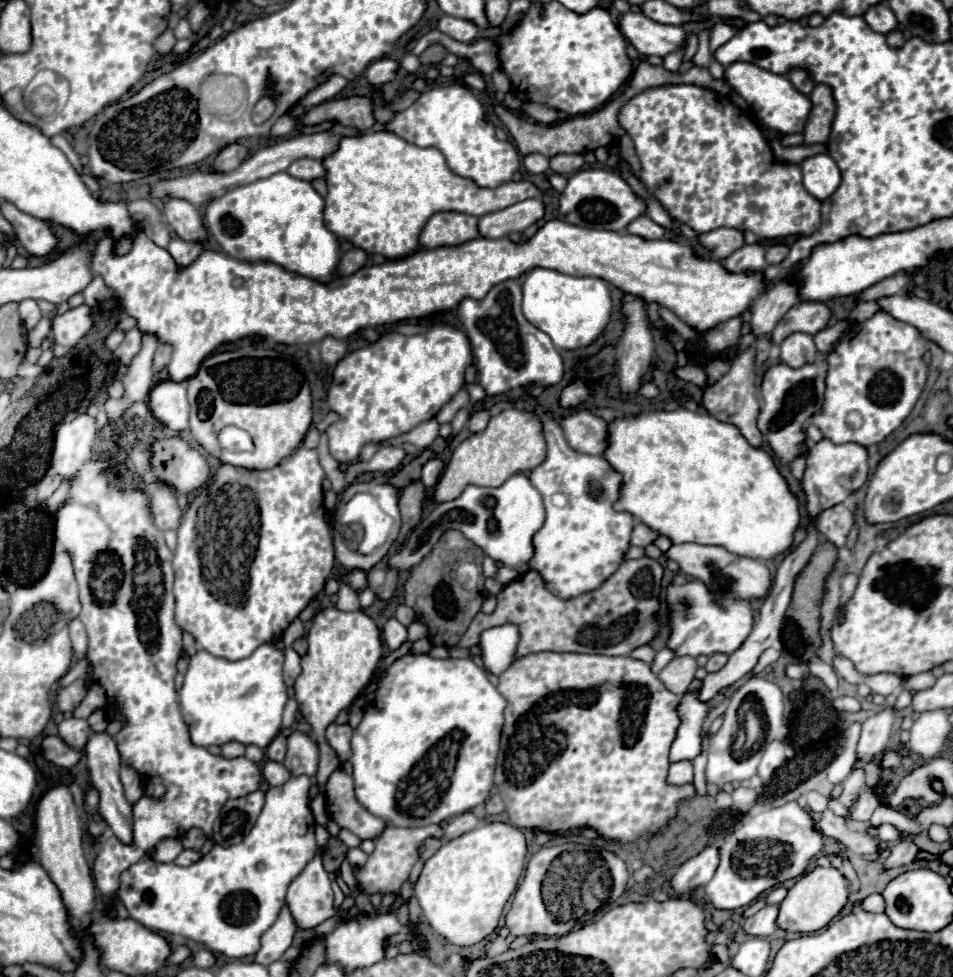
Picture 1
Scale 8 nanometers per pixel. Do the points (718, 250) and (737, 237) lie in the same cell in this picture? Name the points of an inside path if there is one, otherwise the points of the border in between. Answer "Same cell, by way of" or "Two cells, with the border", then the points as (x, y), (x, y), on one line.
Same cell, by way of (729, 247)

